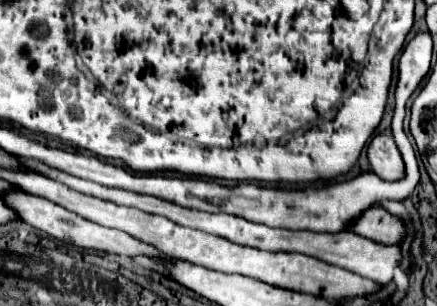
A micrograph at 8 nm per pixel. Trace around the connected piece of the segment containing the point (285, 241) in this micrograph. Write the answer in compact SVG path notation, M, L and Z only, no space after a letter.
M20 158L20 160L28 168L36 170L36 172L42 172L44 176L64 182L72 190L80 190L84 194L92 194L96 198L104 198L104 200L110 200L110 202L116 202L116 204L122 204L122 206L132 206L132 208L138 208L138 210L150 212L150 214L160 214L160 216L172 218L172 222L176 222L180 226L188 226L188 228L194 228L194 230L204 230L204 232L210 232L210 234L228 238L230 242L236 242L236 244L242 244L242 246L252 246L252 248L262 248L262 250L272 250L272 252L300 252L300 254L306 254L306 256L324 260L328 264L340 266L344 270L350 270L354 274L360 274L360 276L370 278L370 280L380 282L380 284L388 284L392 280L396 268L400 268L400 262L402 262L402 250L400 250L400 246L384 246L384 244L378 244L378 242L368 240L368 238L364 238L360 234L354 234L354 232L312 234L308 230L294 232L294 230L268 228L264 224L254 224L254 222L248 222L244 218L238 218L238 216L208 214L208 212L200 212L200 210L182 208L178 204L172 204L172 202L166 202L166 200L160 200L160 198L154 198L154 196L142 196L142 194L134 194L134 192L128 192L128 190L120 190L120 188L106 188L106 186L100 186L96 182L80 180L80 178L74 178L70 174L58 172L54 168L46 168L46 166L42 166L42 162L36 162L36 160L28 160L28 158Z

